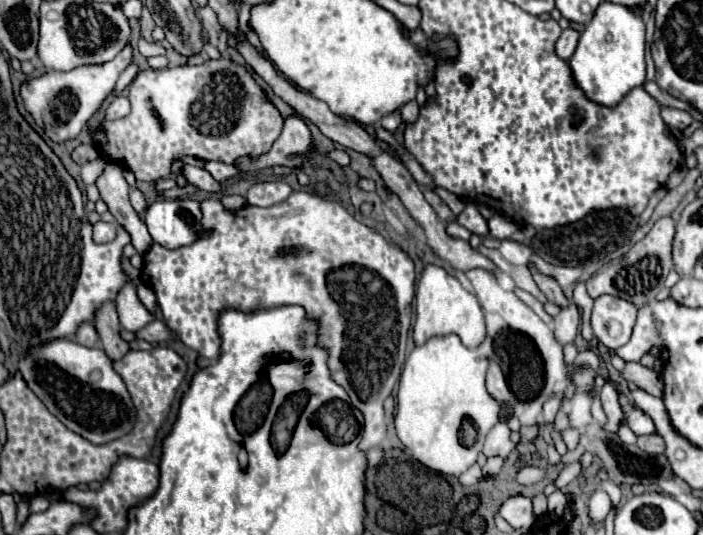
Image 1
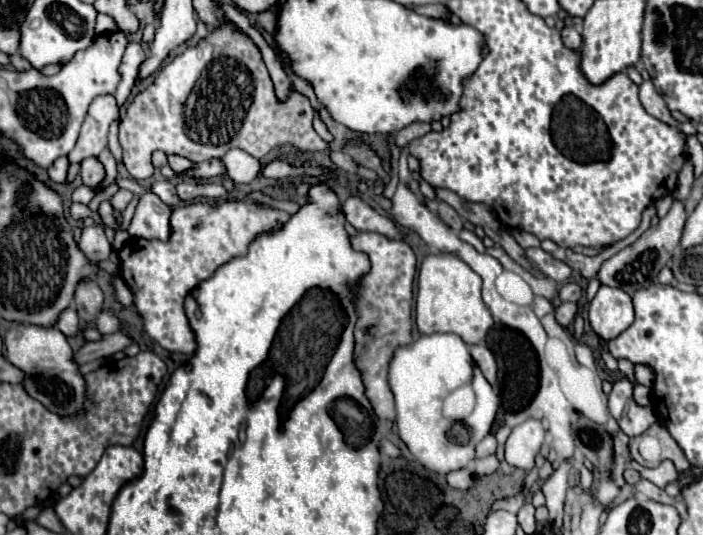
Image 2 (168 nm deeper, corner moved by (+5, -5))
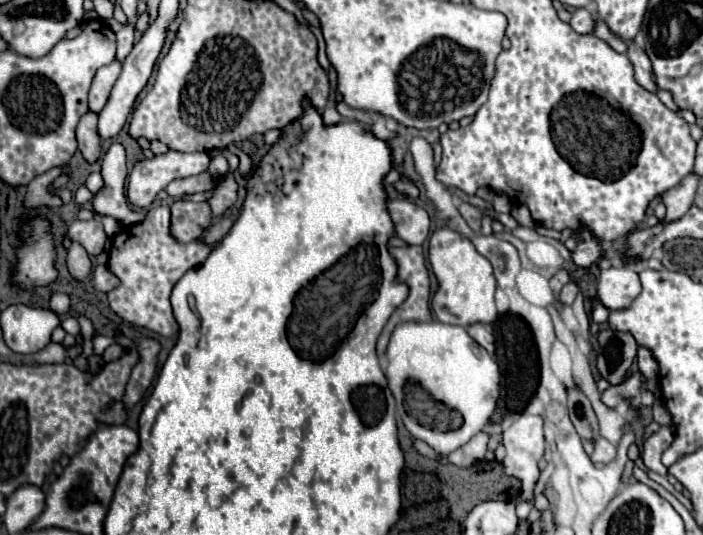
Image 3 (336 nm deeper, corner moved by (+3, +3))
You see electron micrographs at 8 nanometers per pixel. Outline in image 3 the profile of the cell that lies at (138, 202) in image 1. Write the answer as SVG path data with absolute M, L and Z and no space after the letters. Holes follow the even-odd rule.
M112 143L110 149L102 157L102 171L104 187L94 195L92 207L98 215L110 215L126 225L142 222L147 212L132 211L128 207L128 199L124 193L128 169L126 169L126 155L120 143Z

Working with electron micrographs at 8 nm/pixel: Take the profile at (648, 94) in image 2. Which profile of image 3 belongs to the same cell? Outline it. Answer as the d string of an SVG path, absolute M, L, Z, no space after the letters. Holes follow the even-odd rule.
M634 41L628 43L628 59L634 67L634 77L636 81L648 89L648 91L656 91L656 83L654 83L654 73L652 73L652 63L648 59L648 55L644 53L644 49L640 49Z

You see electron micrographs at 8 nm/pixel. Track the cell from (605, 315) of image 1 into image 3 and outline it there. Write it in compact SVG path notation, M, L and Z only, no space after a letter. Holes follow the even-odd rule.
M608 267L598 277L598 299L612 311L628 307L640 295L640 279L634 267Z

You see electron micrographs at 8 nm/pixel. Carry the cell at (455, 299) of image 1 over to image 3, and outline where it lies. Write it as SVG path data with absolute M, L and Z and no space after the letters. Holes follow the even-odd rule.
M440 227L430 237L430 265L438 279L438 291L432 295L434 317L442 323L468 327L472 323L492 323L496 319L494 291L496 279L490 261L476 251L472 241L462 233Z

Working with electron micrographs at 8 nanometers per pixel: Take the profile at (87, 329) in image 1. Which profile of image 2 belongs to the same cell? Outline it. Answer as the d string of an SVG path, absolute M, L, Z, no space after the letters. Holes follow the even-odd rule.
M66 309L66 311L60 315L60 319L58 319L56 327L58 327L66 337L76 337L76 335L80 333L78 313L76 313L74 309Z

